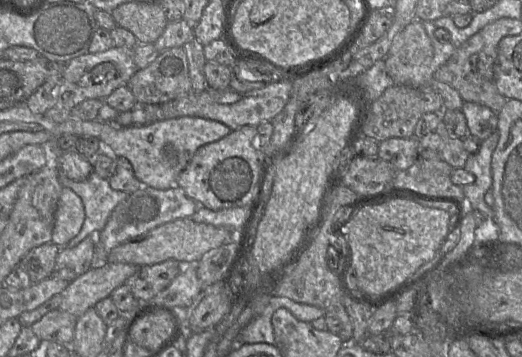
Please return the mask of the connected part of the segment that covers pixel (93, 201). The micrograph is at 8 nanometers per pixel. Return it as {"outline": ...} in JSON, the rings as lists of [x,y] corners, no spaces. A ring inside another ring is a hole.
{"outline":[[[59,171],[59,181],[63,187],[73,190],[81,198],[85,209],[83,226],[66,245],[69,248],[100,232],[113,209],[127,195],[125,192],[112,189],[107,179],[100,178],[94,172],[83,181],[75,181]]]}

